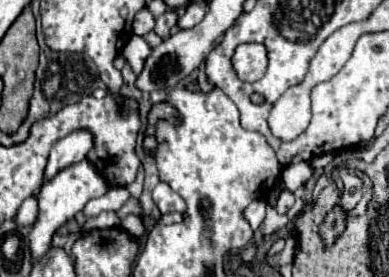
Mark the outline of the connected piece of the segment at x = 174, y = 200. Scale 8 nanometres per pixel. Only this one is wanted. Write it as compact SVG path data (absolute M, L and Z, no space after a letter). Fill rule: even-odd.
M159 182L155 186L153 200L155 200L157 208L161 210L161 214L165 214L165 212L185 212L183 198L177 192L173 192L165 182Z

